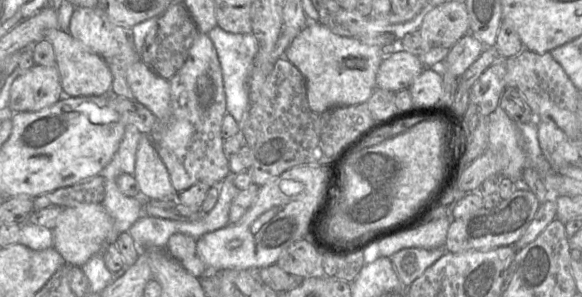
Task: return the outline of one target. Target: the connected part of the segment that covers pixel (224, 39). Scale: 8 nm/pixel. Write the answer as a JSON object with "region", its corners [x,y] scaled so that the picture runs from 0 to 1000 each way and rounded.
{"region":[[[369,88],[356,111],[375,192],[388,333],[388,380],[412,421],[430,357],[426,266],[443,172],[443,141],[433,111],[397,114]]]}

